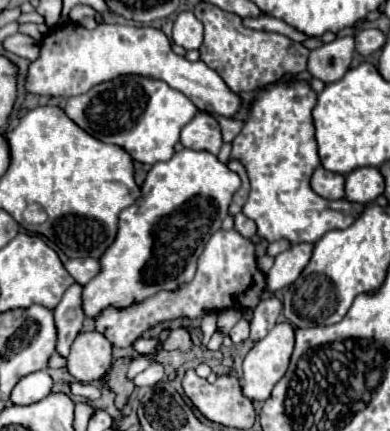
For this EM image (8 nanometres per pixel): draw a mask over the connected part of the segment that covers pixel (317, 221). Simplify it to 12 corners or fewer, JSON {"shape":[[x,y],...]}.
{"shape":[[290,75],[232,141],[242,211],[270,243],[316,243],[364,205],[312,191],[316,93]]}

